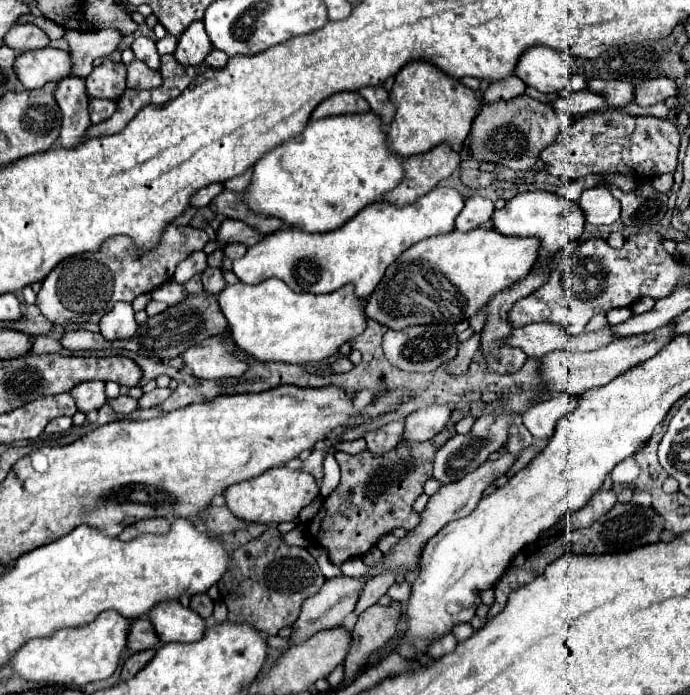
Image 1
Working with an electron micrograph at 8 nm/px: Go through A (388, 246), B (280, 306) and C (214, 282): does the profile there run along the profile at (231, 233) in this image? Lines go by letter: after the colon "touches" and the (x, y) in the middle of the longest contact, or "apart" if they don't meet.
A: touches (256, 242)
B: apart
C: apart

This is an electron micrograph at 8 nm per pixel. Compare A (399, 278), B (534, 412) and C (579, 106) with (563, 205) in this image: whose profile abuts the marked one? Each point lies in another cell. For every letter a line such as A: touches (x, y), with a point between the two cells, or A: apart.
A: touches (522, 236)
B: apart
C: apart

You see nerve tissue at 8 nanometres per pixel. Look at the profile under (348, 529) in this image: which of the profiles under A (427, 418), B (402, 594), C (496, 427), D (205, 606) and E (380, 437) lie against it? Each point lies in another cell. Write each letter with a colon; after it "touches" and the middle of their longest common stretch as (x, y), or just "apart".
A: touches (432, 436)
B: apart
C: touches (437, 451)
D: apart
E: touches (384, 452)

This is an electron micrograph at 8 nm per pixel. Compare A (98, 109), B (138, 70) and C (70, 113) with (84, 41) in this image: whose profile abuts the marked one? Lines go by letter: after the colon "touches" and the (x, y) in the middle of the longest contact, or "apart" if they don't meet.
A: apart
B: apart
C: touches (76, 76)

